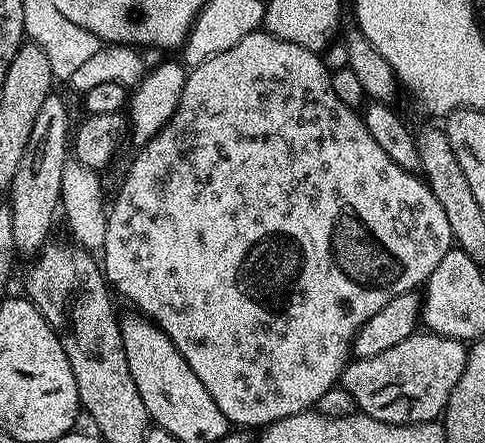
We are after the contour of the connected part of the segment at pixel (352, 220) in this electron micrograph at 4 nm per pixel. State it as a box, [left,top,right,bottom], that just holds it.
[102,31,453,427]

